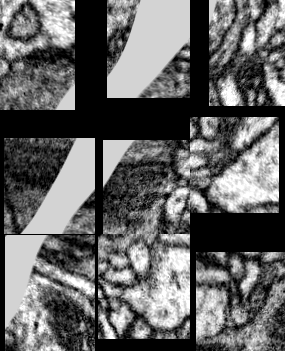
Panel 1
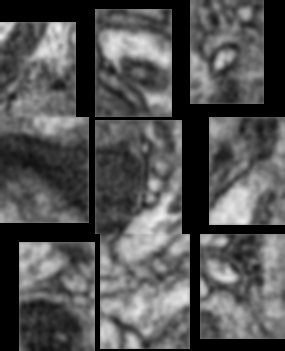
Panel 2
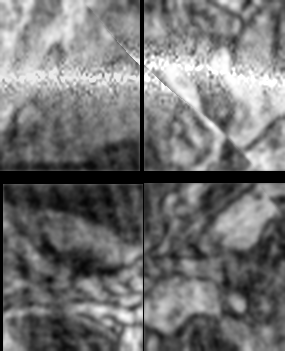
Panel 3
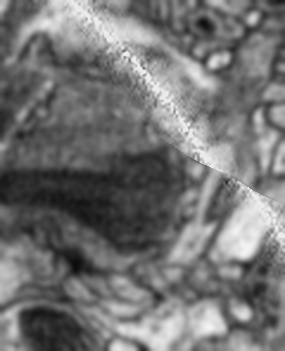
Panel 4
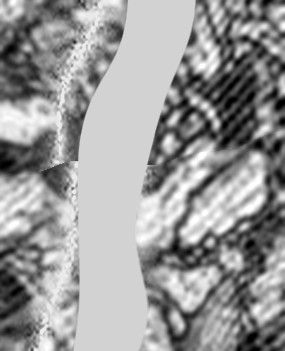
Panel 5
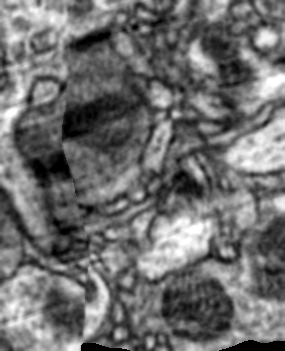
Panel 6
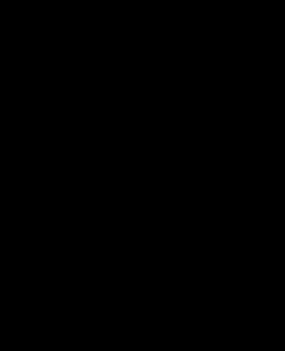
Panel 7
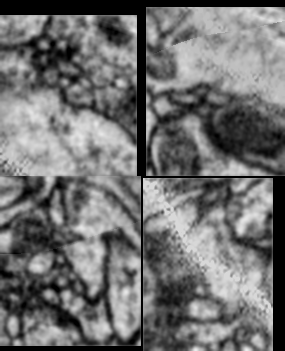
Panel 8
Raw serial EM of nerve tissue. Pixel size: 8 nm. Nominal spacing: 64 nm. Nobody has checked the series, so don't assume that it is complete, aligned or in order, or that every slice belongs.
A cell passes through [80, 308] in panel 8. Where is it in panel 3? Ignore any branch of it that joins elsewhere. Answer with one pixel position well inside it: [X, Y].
[165, 306]

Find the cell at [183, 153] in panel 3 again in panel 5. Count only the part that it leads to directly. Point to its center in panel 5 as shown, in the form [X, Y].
[194, 124]

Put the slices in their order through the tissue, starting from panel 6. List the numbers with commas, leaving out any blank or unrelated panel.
6, 1, 3, 4, 2, 5, 8

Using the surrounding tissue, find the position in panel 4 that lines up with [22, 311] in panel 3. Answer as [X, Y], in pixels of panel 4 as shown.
[31, 304]

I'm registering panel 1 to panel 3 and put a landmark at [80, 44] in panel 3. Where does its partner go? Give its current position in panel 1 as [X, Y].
[68, 13]

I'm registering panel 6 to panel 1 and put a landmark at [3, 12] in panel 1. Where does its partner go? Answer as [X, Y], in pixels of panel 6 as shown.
[59, 37]

